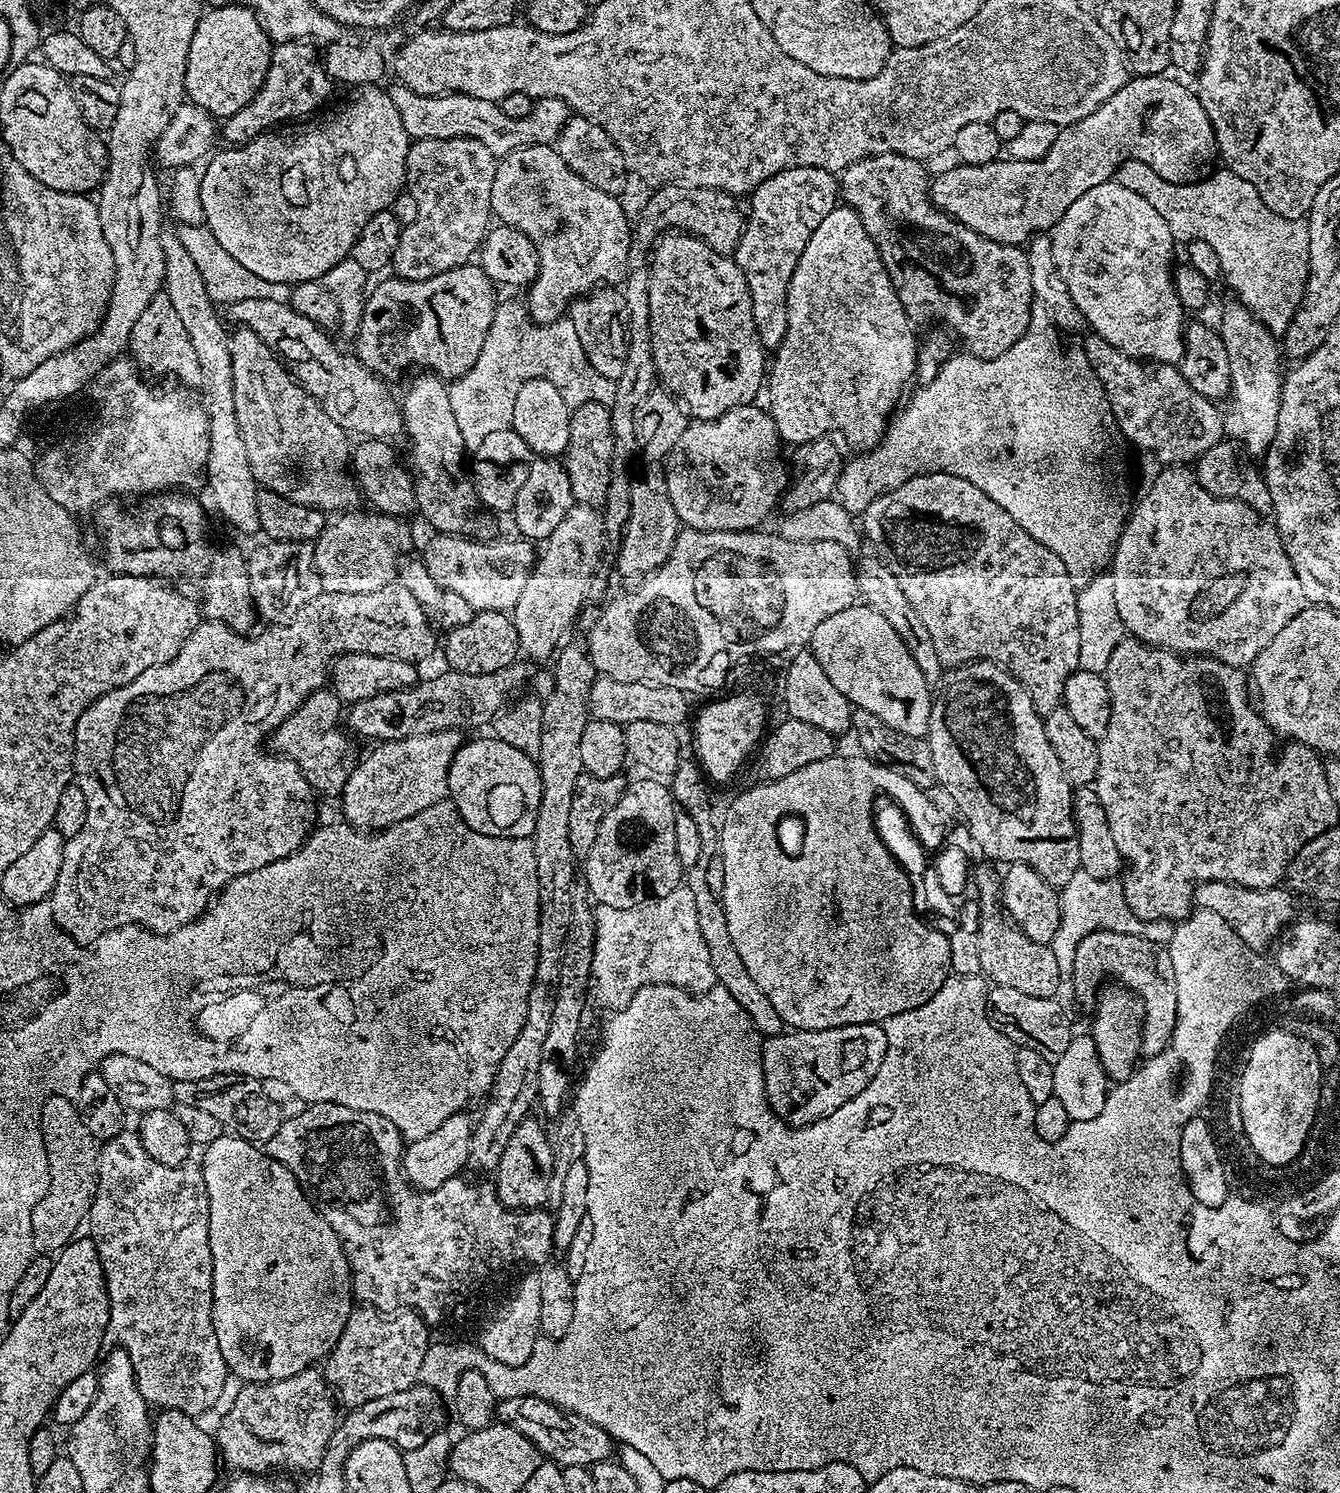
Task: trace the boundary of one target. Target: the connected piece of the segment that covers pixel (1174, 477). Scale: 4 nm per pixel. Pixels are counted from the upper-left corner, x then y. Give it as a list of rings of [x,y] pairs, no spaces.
[[[1164,466],[1159,469],[1156,477],[1149,479],[1146,486],[1148,489],[1141,494],[1140,497],[1135,497],[1134,503],[1131,505],[1130,511],[1124,522],[1124,529],[1120,532],[1120,537],[1116,543],[1116,551],[1112,553],[1112,559],[1110,561],[1110,575],[1112,577],[1112,585],[1114,586],[1114,606],[1116,607],[1116,619],[1122,625],[1129,637],[1138,639],[1144,644],[1152,644],[1155,648],[1168,648],[1171,652],[1179,652],[1181,654],[1195,654],[1198,656],[1209,656],[1214,658],[1218,662],[1226,662],[1230,666],[1243,669],[1245,666],[1251,666],[1254,662],[1254,658],[1260,652],[1261,647],[1267,644],[1269,638],[1275,634],[1282,626],[1286,626],[1286,622],[1290,622],[1290,618],[1294,618],[1299,614],[1303,608],[1306,607],[1306,601],[1304,598],[1304,591],[1302,590],[1302,580],[1300,575],[1294,570],[1294,566],[1290,562],[1290,558],[1286,554],[1286,550],[1282,546],[1282,538],[1278,534],[1275,523],[1269,517],[1263,516],[1258,510],[1250,510],[1250,506],[1246,506],[1242,502],[1234,502],[1230,498],[1218,498],[1214,494],[1210,494],[1203,488],[1203,486],[1196,481],[1195,471],[1188,466]]]

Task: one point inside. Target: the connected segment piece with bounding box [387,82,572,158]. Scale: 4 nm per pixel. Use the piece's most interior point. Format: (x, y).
(442, 117)

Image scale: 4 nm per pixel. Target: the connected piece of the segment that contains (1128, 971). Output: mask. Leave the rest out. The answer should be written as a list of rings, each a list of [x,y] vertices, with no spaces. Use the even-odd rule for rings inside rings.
[[[1102,930],[1101,932],[1091,932],[1090,934],[1086,934],[1084,938],[1080,942],[1078,942],[1078,948],[1074,950],[1074,962],[1072,963],[1070,969],[1070,975],[1072,975],[1072,988],[1076,991],[1076,1000],[1080,1004],[1088,1004],[1091,1005],[1093,1001],[1095,1001],[1098,995],[1098,987],[1096,988],[1096,983],[1099,982],[1100,976],[1117,976],[1119,983],[1123,985],[1125,989],[1129,993],[1135,994],[1137,997],[1138,995],[1144,999],[1144,1012],[1142,1008],[1142,1048],[1145,1053],[1148,1054],[1155,1054],[1157,1052],[1164,1051],[1170,1037],[1172,1034],[1172,1026],[1174,1023],[1174,1009],[1176,1006],[1176,993],[1172,990],[1172,982],[1171,979],[1166,975],[1166,964],[1165,961],[1162,959],[1162,952],[1159,947],[1155,944],[1151,944],[1146,938],[1142,938],[1141,936],[1135,936],[1134,934],[1118,934],[1117,932],[1111,932],[1110,930]]]

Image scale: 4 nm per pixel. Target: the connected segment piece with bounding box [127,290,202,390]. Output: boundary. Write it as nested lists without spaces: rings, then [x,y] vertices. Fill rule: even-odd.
[[[161,290],[152,299],[150,306],[146,306],[146,310],[142,310],[138,322],[134,322],[134,330],[128,339],[127,351],[130,356],[132,352],[137,366],[142,371],[152,372],[157,368],[158,371],[173,376],[177,380],[175,383],[185,389],[200,388],[202,379],[197,354],[193,349],[193,343],[190,342],[189,335],[186,334],[185,327],[182,326],[181,316],[174,310],[173,303],[170,302],[165,291]]]

